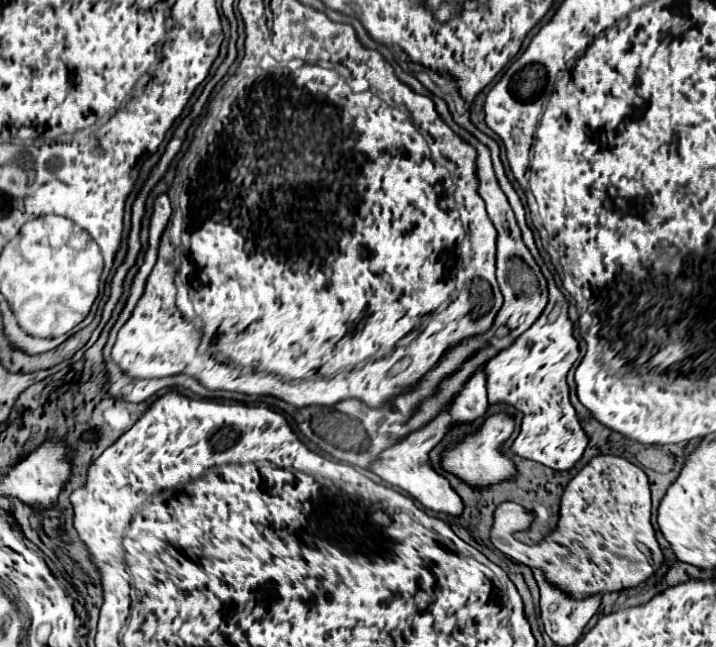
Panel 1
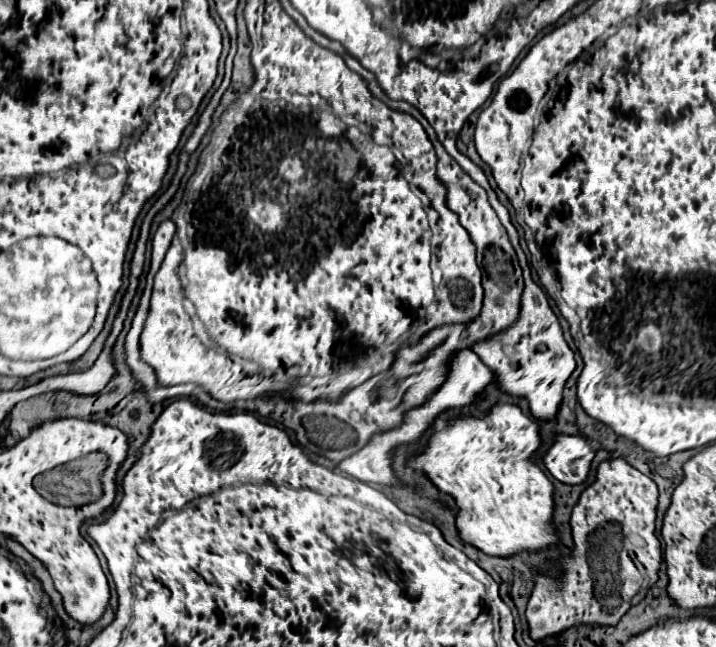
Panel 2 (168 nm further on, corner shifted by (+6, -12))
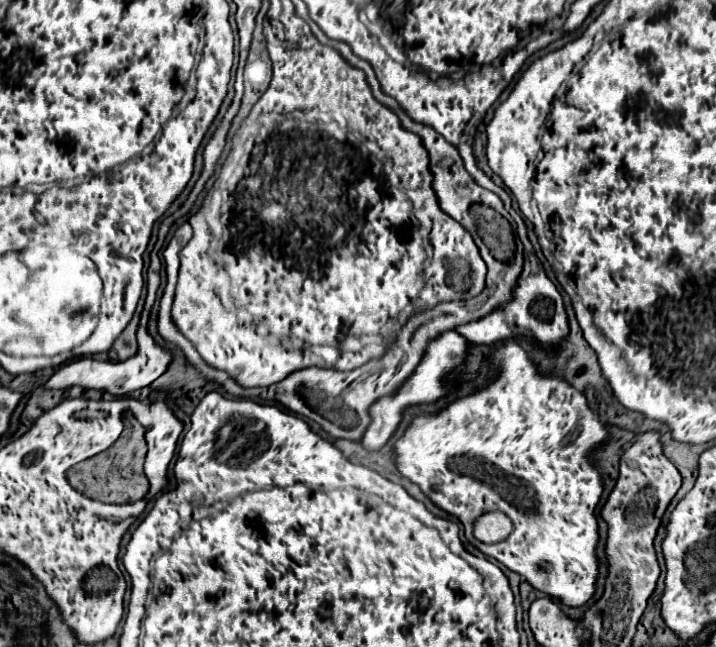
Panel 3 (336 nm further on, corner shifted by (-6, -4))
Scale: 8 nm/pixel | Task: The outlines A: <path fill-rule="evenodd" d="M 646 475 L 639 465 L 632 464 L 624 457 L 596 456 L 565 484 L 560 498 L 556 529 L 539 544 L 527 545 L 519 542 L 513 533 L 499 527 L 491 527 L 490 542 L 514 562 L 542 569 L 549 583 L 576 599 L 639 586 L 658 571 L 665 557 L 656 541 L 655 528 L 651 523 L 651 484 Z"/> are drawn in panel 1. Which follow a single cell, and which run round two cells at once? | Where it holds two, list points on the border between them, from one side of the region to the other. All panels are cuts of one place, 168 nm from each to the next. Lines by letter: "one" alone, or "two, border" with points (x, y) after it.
A: one

